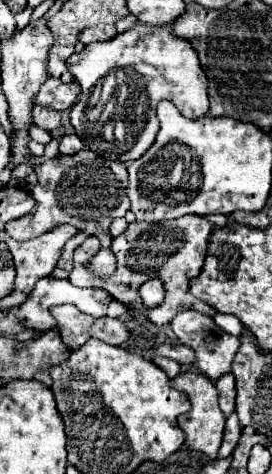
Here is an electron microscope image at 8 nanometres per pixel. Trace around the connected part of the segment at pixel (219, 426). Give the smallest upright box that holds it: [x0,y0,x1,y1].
[173,372,225,458]

